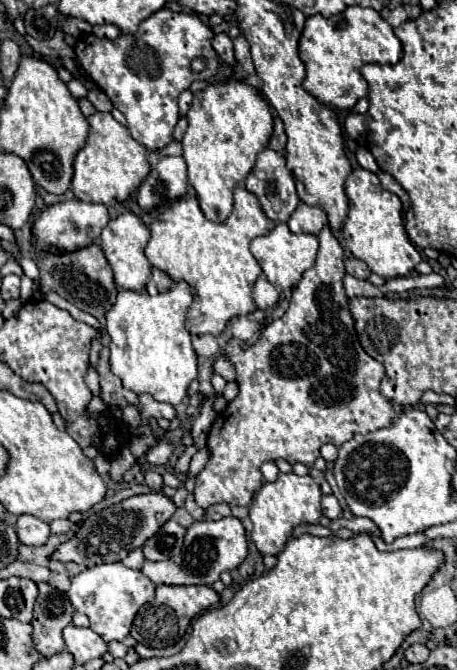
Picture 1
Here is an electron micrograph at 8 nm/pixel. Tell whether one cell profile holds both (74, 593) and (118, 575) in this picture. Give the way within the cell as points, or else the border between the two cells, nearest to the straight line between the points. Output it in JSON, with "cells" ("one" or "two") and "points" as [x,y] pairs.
{"cells":"one","points":[[94,577]]}

